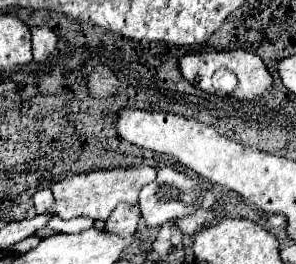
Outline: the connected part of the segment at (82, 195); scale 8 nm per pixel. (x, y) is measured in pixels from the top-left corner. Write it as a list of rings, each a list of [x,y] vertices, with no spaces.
[[[130,166],[117,168],[117,170],[93,170],[85,174],[67,176],[51,186],[55,196],[55,214],[63,220],[71,220],[79,216],[87,216],[91,220],[107,220],[115,210],[115,204],[121,204],[121,202],[135,204],[141,188],[153,182],[157,172],[158,168],[151,166]]]

